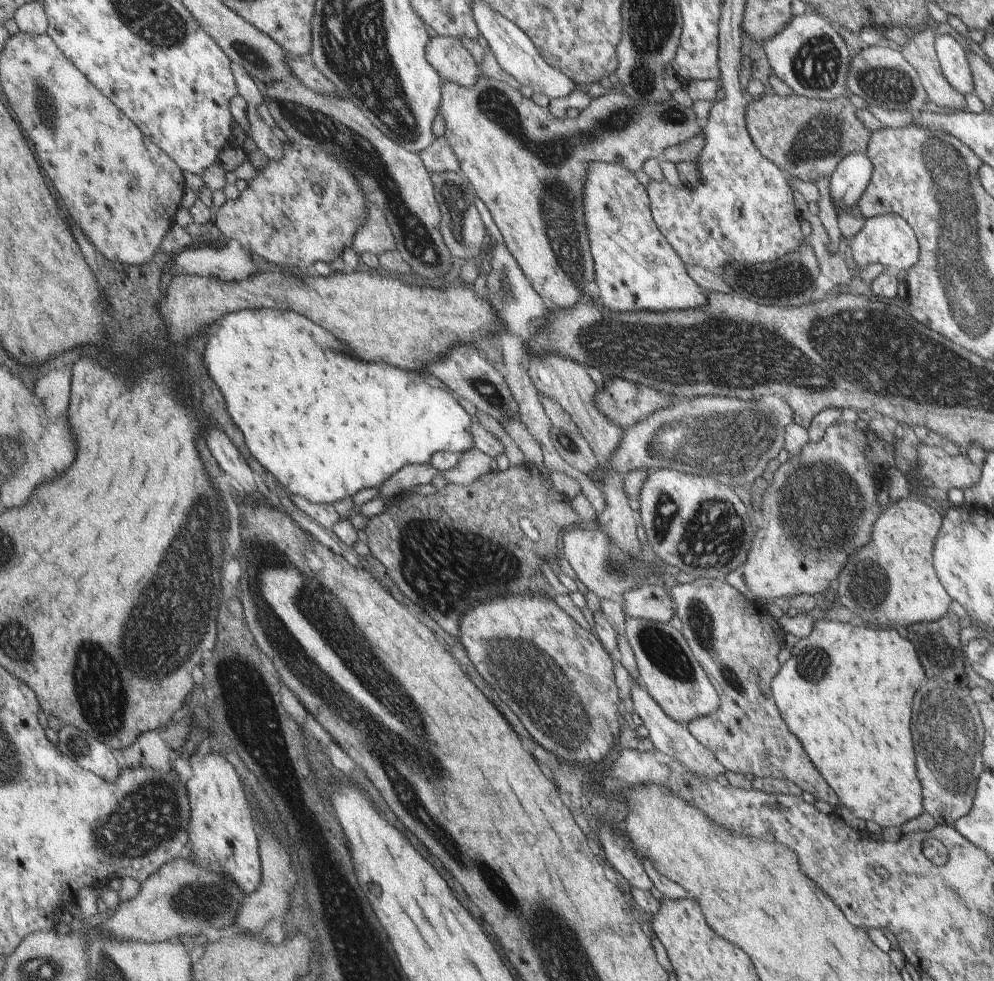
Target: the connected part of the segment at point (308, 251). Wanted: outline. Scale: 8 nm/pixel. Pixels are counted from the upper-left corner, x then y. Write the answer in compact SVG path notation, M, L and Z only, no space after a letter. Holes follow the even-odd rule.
M290 140L283 152L285 156L281 160L269 161L263 170L257 172L238 199L226 200L222 204L218 214L220 232L228 242L239 240L249 251L285 268L305 270L315 262L331 264L342 256L345 248L352 246L352 239L365 224L365 216L373 204L363 198L357 180L335 154L329 156L323 151ZM315 184L322 188L319 194L315 192Z

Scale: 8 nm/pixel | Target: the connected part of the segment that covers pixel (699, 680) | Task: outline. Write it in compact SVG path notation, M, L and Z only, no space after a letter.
M631 617L626 618L624 625L624 635L634 654L638 680L671 720L686 726L693 718L713 714L719 708L718 694L711 680L680 631L669 623Z

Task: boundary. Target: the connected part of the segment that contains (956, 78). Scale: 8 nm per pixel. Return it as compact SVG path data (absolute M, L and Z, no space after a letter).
M936 34L934 39L934 52L945 80L963 97L973 92L971 84L972 68L969 67L969 56L965 60L965 50L961 44L947 36Z

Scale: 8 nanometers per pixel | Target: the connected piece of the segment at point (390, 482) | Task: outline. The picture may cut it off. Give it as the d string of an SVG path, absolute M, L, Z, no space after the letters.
M407 464L380 485L377 498L385 500L385 503L388 504L388 501L397 494L410 491L418 484L429 483L435 472L430 464Z

